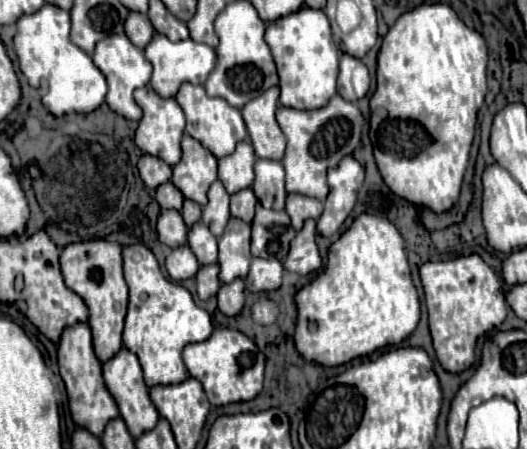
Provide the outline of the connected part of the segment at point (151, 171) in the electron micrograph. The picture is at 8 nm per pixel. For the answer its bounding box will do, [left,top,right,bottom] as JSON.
[137,155,171,189]

